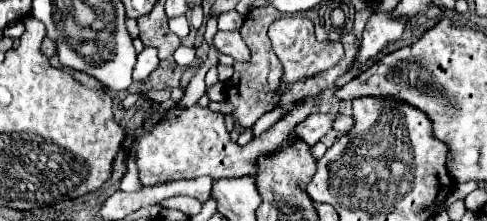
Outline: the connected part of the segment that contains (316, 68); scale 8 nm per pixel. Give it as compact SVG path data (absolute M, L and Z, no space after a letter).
M284 16L284 18L278 18L278 22L274 22L270 26L270 40L272 40L272 47L275 54L284 68L284 74L282 74L282 82L280 82L280 88L282 92L288 90L288 86L292 86L294 82L298 80L304 80L304 78L312 78L320 72L326 72L330 68L334 68L342 56L344 56L344 46L340 40L316 40L316 34L314 34L314 24L306 18L296 18L296 16Z

